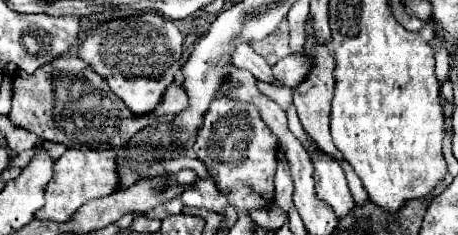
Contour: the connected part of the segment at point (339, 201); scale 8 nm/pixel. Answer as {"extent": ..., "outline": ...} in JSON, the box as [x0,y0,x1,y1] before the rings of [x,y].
{"extent":[311,154,355,218],"outline":[[[329,154],[311,156],[311,162],[315,168],[315,194],[331,206],[337,218],[345,218],[353,210],[355,202],[341,164]]]}

